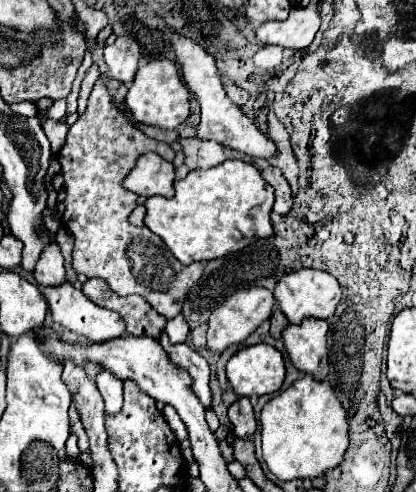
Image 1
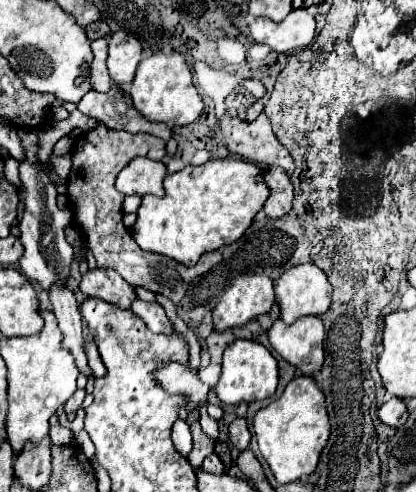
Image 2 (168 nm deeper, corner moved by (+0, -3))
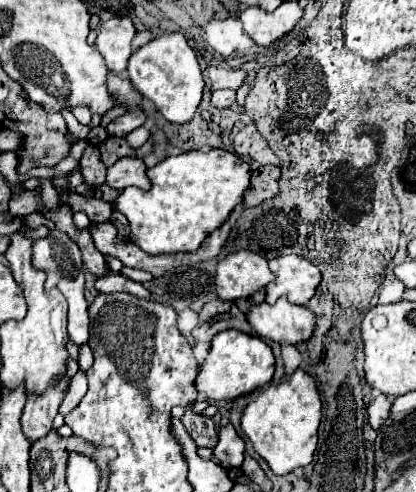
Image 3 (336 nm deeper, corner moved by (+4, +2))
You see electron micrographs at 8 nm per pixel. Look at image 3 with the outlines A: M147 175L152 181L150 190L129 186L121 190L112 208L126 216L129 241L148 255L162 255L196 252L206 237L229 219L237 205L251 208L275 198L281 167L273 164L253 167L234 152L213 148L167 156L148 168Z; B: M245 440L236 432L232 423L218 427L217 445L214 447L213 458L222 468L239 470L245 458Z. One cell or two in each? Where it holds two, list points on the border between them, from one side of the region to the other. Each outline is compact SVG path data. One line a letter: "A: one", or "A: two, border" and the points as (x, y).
A: two, border (252, 166), (250, 170), (251, 187), (245, 193), (243, 203)
B: one

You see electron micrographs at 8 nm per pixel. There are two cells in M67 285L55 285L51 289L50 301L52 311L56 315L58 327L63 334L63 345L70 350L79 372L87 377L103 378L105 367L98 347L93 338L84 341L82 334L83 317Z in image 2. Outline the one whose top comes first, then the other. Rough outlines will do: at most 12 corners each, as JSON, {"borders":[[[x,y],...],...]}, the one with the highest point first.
{"borders":[[[55,285],[50,301],[63,345],[79,372],[93,377],[83,350],[83,317],[67,285]],[[93,338],[83,343],[93,377],[103,378],[105,367]]]}

